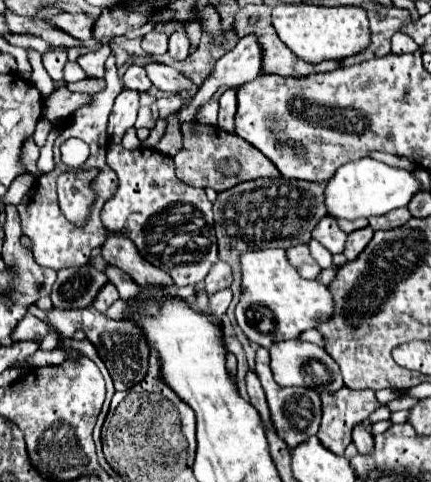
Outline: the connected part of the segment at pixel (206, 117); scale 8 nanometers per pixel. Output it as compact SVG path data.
M209 100L207 104L201 106L201 110L199 110L199 114L197 114L195 120L197 122L203 122L203 124L215 126L217 124L217 108L219 108L219 104L215 100Z

